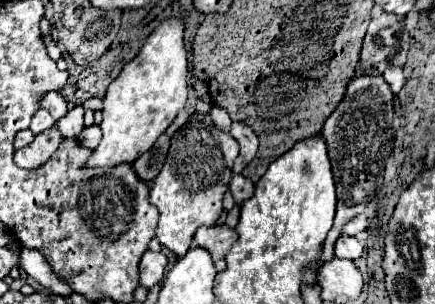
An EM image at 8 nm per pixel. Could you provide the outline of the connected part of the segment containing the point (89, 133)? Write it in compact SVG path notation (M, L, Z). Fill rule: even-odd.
M92 125L92 127L84 127L82 133L78 135L78 141L80 145L84 147L90 147L90 149L96 149L98 143L102 139L102 133L100 133L100 127L98 125Z

